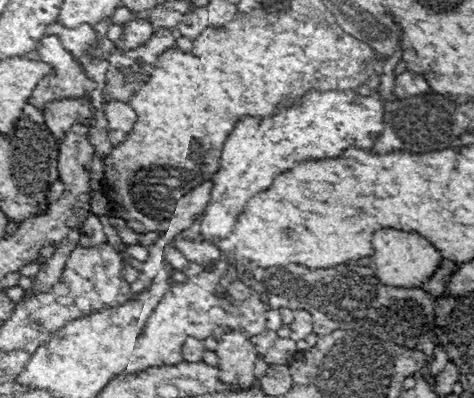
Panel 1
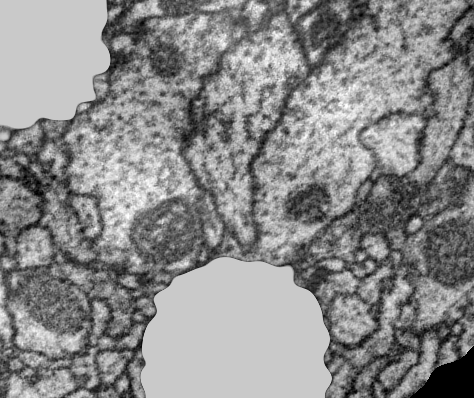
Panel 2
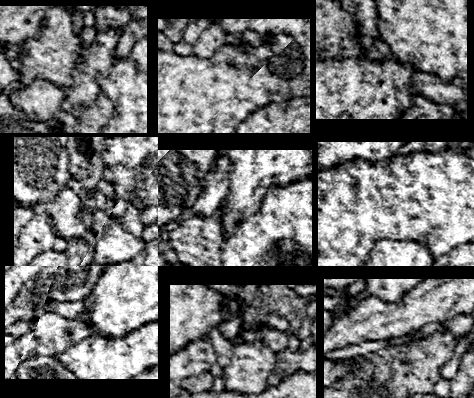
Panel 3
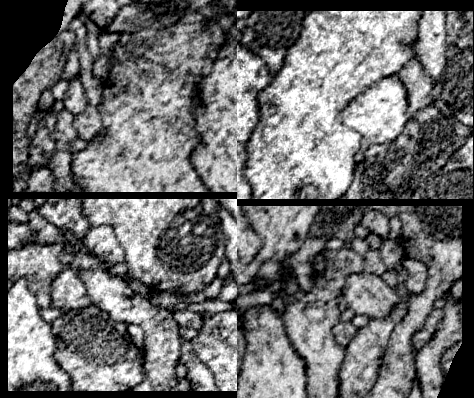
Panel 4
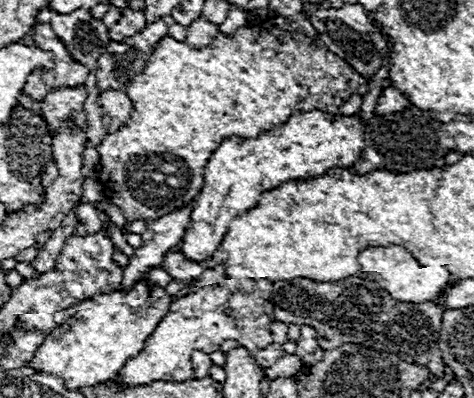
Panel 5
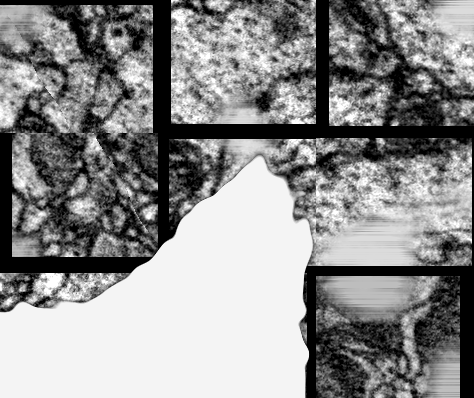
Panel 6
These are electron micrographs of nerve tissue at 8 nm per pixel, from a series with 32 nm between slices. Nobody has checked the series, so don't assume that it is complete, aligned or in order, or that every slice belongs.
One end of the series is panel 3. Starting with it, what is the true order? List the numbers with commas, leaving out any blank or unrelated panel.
3, 2, 6, 4, 1, 5

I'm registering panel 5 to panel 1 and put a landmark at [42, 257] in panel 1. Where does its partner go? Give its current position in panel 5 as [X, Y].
[36, 243]

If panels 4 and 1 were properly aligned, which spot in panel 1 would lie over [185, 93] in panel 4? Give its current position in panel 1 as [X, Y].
[295, 78]

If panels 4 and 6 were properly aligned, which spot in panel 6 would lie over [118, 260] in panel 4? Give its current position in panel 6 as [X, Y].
[99, 115]

